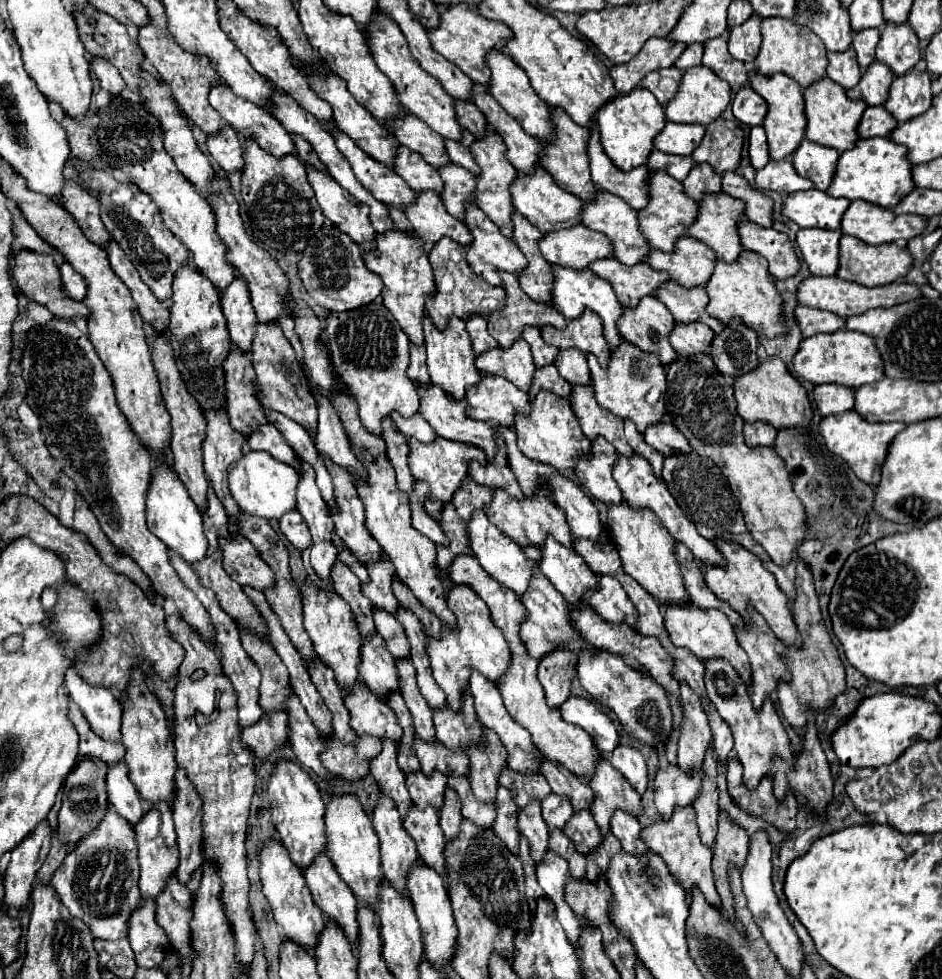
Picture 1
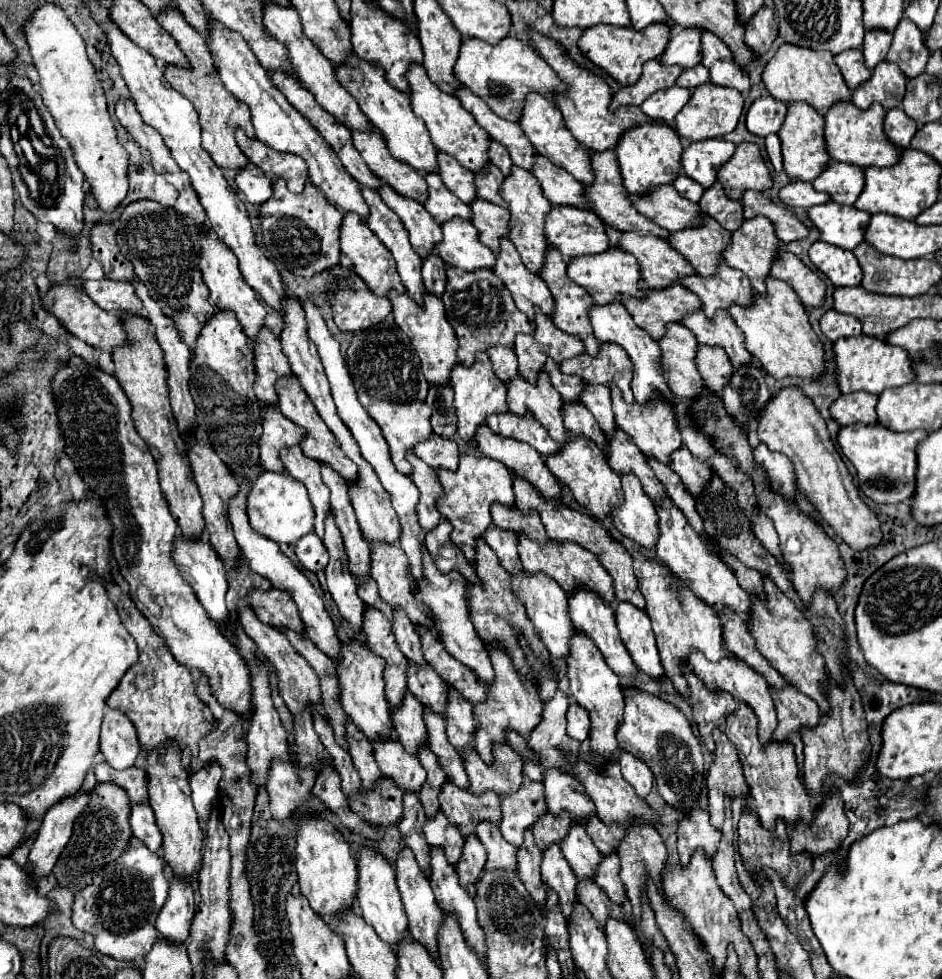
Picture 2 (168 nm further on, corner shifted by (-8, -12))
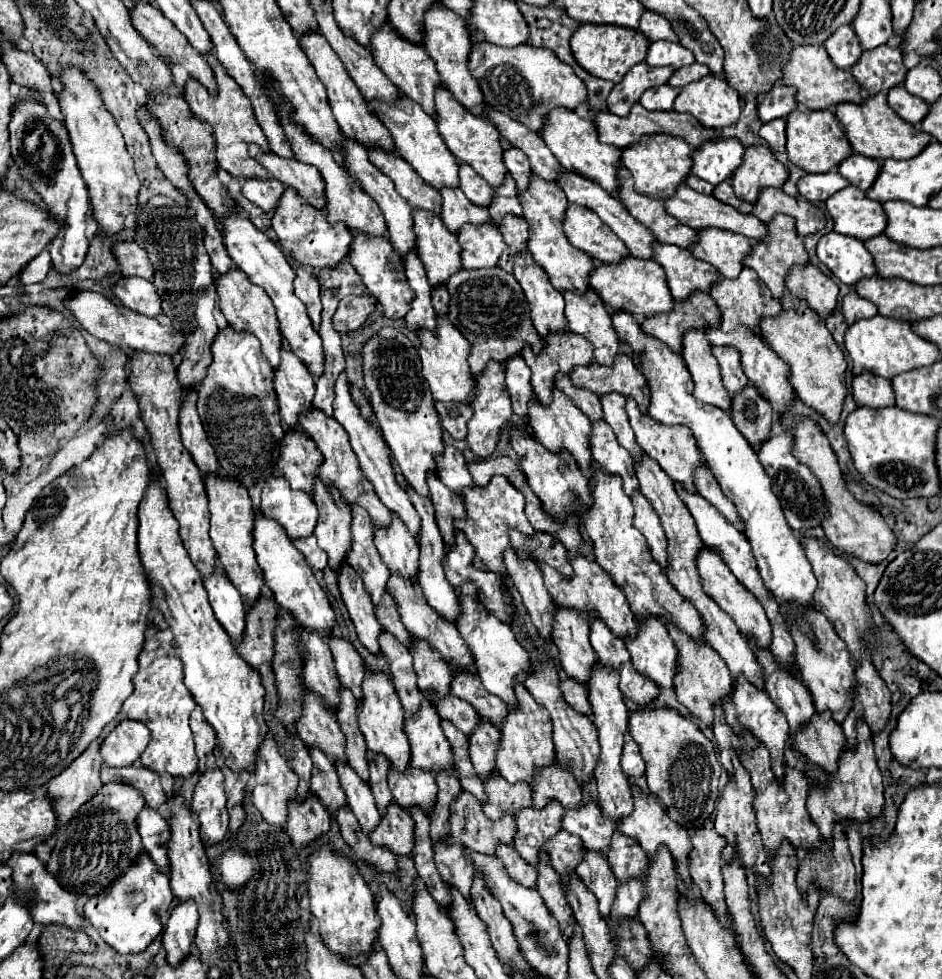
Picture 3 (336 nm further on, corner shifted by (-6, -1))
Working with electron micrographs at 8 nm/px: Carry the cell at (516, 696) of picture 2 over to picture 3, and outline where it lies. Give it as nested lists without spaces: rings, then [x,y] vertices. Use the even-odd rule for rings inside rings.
[[[517,682],[515,694],[519,700],[517,708],[509,708],[509,716],[501,728],[501,748],[497,750],[497,772],[509,782],[533,782],[537,770],[545,768],[545,764],[555,762],[555,746],[551,740],[551,716],[545,708],[541,708],[529,690]]]

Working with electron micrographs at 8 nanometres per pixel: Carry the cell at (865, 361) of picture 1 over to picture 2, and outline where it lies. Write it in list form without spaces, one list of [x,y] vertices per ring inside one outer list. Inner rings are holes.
[[[859,335],[859,337],[837,339],[837,343],[833,345],[833,353],[835,353],[833,363],[837,367],[835,379],[841,393],[867,391],[879,395],[889,387],[901,387],[905,383],[911,383],[915,377],[911,371],[911,361],[907,357],[907,351],[903,351],[901,347],[891,347],[877,337]]]

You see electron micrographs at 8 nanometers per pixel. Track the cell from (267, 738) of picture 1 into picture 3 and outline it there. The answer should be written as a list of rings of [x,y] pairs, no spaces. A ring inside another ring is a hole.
[[[309,796],[305,802],[293,800],[289,804],[289,820],[287,820],[287,834],[293,840],[297,850],[307,848],[313,840],[327,834],[331,826],[331,816],[317,800],[317,796]]]

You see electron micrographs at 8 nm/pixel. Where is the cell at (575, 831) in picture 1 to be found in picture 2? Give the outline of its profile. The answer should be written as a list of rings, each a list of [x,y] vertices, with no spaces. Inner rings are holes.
[[[607,853],[601,855],[601,861],[595,867],[595,883],[599,883],[599,887],[609,895],[609,899],[613,903],[623,903],[625,899],[625,887],[619,879],[619,857],[617,853]]]

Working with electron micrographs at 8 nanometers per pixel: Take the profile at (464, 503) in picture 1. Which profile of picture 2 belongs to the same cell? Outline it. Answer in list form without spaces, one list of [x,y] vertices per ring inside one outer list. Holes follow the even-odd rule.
[[[491,523],[491,527],[487,527],[487,531],[483,533],[483,541],[495,551],[495,555],[499,557],[501,565],[507,571],[511,571],[511,573],[523,571],[517,549],[515,549],[515,545],[517,545],[515,531],[507,531],[507,529],[495,527],[495,523]]]

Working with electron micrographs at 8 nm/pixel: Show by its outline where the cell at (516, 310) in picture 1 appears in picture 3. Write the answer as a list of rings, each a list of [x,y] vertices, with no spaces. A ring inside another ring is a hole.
[[[557,332],[551,334],[545,340],[545,348],[541,352],[541,356],[533,354],[533,350],[529,346],[525,346],[523,350],[523,360],[527,362],[527,366],[531,368],[531,384],[535,390],[535,396],[541,404],[549,406],[553,400],[553,388],[555,388],[555,376],[557,374],[571,374],[571,370],[575,366],[585,366],[593,362],[593,344],[589,344],[589,340],[585,340],[585,336],[573,334],[573,332]]]

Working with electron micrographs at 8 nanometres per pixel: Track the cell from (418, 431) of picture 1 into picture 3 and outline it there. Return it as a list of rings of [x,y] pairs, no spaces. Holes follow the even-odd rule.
[[[445,446],[443,456],[437,456],[437,470],[439,470],[441,482],[449,490],[457,492],[457,496],[463,496],[465,488],[475,486],[469,470],[467,470],[467,462],[455,446]]]

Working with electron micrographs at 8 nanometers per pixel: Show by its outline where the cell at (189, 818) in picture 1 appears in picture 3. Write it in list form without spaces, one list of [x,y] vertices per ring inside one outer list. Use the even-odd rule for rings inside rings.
[[[193,716],[189,722],[193,736],[195,736],[195,752],[199,756],[199,768],[205,770],[205,754],[211,752],[215,748],[215,732],[213,728],[201,718],[201,716]]]

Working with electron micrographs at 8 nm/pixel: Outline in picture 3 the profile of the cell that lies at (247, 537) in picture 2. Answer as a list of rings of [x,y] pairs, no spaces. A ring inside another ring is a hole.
[[[337,636],[329,638],[329,648],[333,652],[333,660],[341,684],[353,692],[357,702],[361,702],[361,682],[365,678],[365,664],[361,656],[349,642]]]

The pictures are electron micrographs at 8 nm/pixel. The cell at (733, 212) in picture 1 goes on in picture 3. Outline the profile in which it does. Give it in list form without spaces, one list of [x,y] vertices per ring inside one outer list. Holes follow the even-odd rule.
[[[777,214],[777,216],[773,218],[773,222],[767,224],[767,228],[769,228],[767,240],[763,240],[761,244],[757,244],[757,246],[753,248],[753,254],[749,254],[749,256],[745,258],[745,264],[747,264],[747,268],[753,268],[753,270],[757,272],[757,276],[769,286],[773,298],[783,300],[787,274],[791,272],[791,268],[793,268],[795,264],[809,264],[809,254],[807,254],[805,246],[803,246],[801,236],[799,236],[797,230],[795,230],[795,220],[793,220],[791,216]]]

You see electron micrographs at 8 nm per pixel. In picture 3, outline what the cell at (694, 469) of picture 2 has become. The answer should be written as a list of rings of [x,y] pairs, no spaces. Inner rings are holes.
[[[703,466],[697,468],[697,472],[695,472],[695,484],[697,484],[699,494],[701,494],[705,500],[709,500],[733,526],[737,526],[741,532],[745,532],[745,524],[743,524],[741,516],[737,514],[735,504],[721,492],[715,476],[713,476],[709,470],[705,470]]]

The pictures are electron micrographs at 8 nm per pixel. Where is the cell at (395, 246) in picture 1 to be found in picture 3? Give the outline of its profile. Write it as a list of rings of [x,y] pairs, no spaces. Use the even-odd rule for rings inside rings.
[[[443,316],[437,318],[437,332],[419,330],[419,356],[423,360],[423,376],[431,386],[433,398],[439,402],[461,402],[469,404],[473,400],[473,374],[467,364],[469,356],[469,342],[463,334]]]

